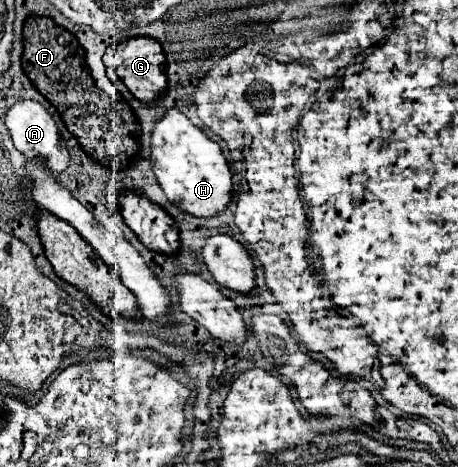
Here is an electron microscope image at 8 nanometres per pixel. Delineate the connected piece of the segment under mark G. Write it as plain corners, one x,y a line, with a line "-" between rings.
136,36
120,42
118,46
110,46
104,54
106,68
114,68
116,74
122,78
122,82
128,86
128,90
134,94
134,98
142,102
150,102
158,98
166,90
166,56
162,52
160,42
148,36

